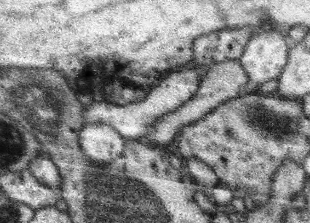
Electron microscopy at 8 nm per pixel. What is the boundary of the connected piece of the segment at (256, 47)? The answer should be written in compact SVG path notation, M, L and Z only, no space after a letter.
M272 26L270 32L259 28L239 58L249 78L249 89L255 90L268 80L278 79L289 60L289 50L287 35L280 32L279 27Z

